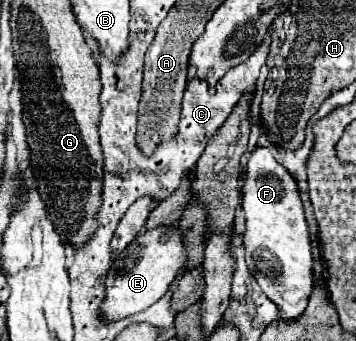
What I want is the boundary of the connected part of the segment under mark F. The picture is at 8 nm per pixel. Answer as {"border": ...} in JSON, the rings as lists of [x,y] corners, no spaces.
{"border":[[[267,147],[251,151],[247,161],[247,177],[243,189],[243,209],[247,227],[243,233],[245,259],[253,277],[265,295],[283,313],[281,319],[297,319],[307,307],[313,291],[313,255],[311,237],[305,221],[305,209],[297,179],[275,161]]]}

